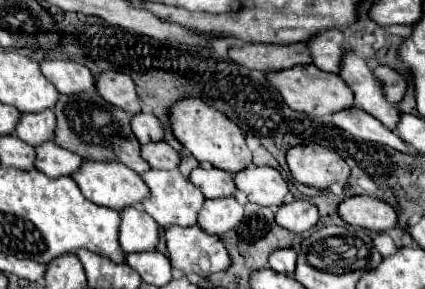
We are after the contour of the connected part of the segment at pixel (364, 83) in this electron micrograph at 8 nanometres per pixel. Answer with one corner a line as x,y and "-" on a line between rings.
347,51
343,55
339,75
355,91
355,101
363,111
367,111
369,115
379,119
387,129
391,129
391,131
397,129
401,111
397,109
397,105
393,105
385,99
383,83
379,79
375,79
373,71
367,67
367,63
363,59
359,59
353,51

